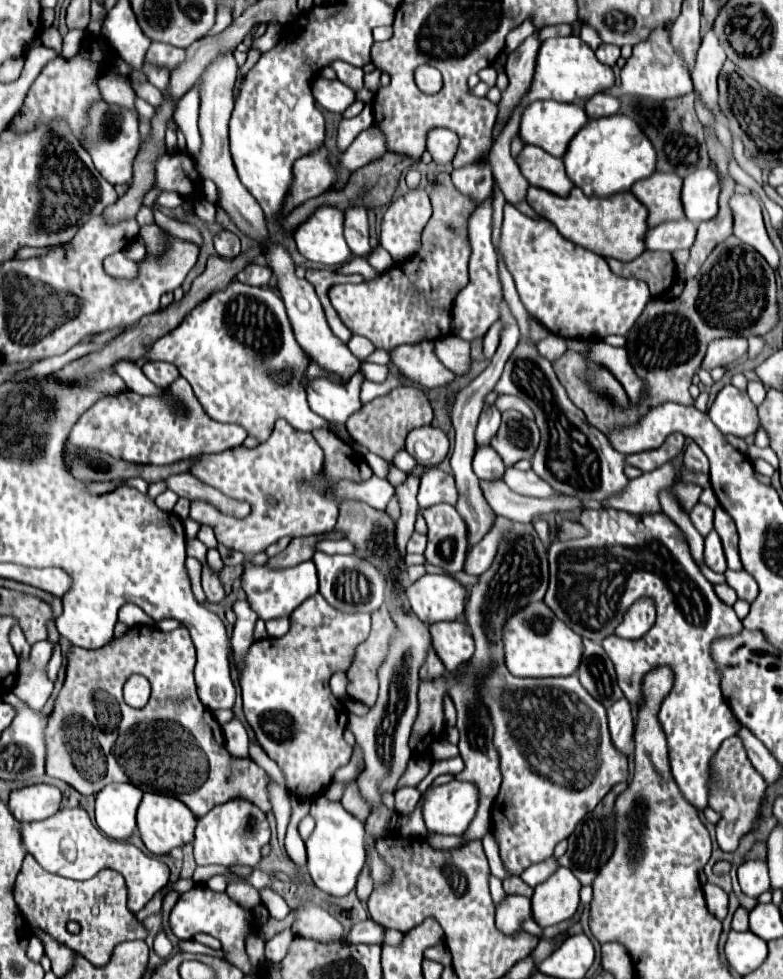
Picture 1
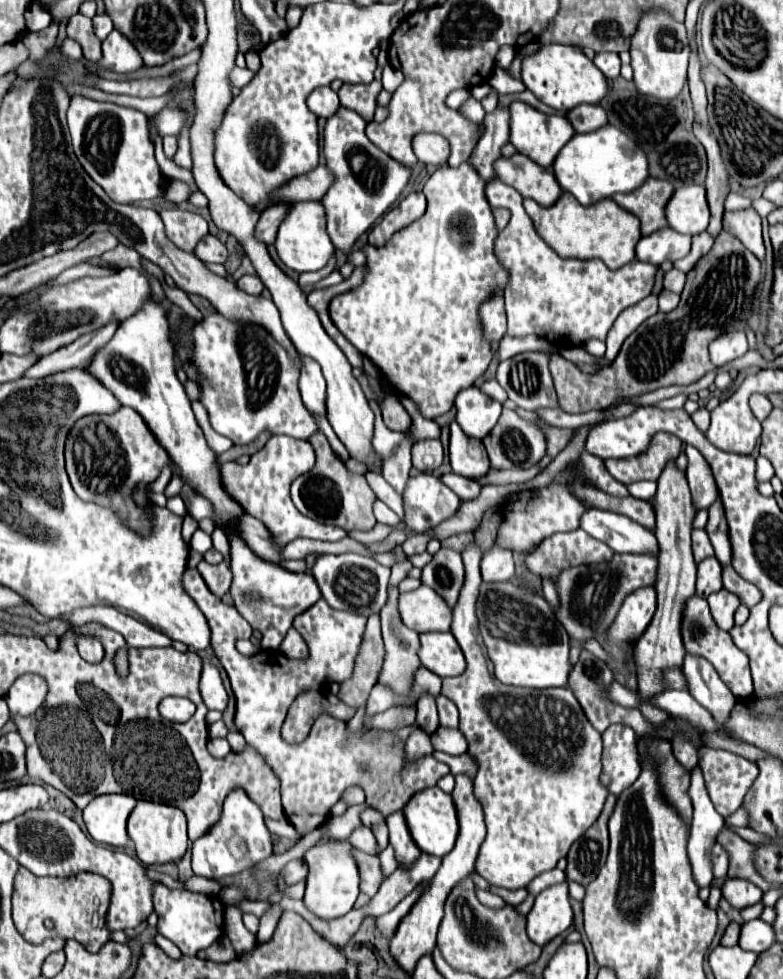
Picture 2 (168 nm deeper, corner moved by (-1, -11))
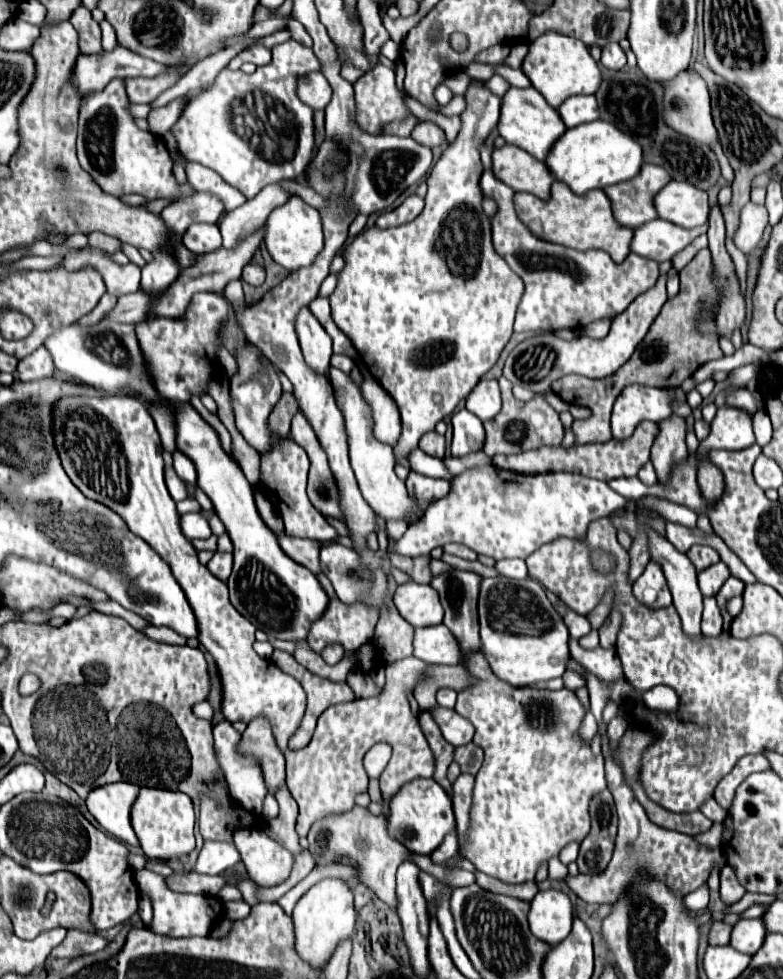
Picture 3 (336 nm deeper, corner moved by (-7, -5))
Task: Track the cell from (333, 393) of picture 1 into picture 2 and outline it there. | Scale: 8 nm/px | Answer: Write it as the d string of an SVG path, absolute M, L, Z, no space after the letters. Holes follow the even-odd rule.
M300 357L302 359L302 369L300 369L300 397L306 409L312 413L324 415L326 413L326 383L320 371L320 365L316 365L310 357Z

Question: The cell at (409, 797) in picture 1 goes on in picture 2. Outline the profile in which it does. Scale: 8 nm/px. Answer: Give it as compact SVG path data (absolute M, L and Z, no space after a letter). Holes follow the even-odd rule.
M396 811L394 815L390 815L386 819L386 823L390 829L390 845L394 849L398 867L406 869L408 865L412 865L412 861L416 861L416 857L420 857L420 849L416 847L416 843L412 841L412 837L408 833L402 811Z

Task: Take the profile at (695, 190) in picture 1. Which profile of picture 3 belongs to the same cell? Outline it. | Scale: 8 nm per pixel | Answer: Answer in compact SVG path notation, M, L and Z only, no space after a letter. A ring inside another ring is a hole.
M670 181L654 197L654 205L662 219L686 229L704 225L710 213L708 193L682 181Z

